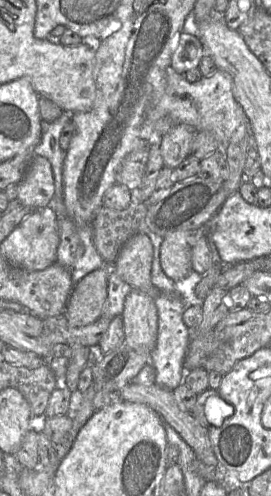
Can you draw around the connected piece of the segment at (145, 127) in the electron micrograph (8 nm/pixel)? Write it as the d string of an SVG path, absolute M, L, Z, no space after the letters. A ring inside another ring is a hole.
M169 65L166 81L163 96L148 110L141 127L140 139L147 140L150 146L160 145L162 137L177 124L187 124L196 132L212 132L219 142L218 150L225 151L230 142L240 142L250 133L250 122L234 97L231 77L227 72L217 69L211 76L203 76L199 81L190 83Z

